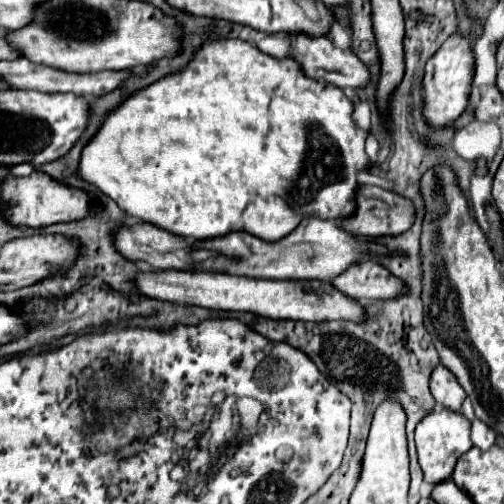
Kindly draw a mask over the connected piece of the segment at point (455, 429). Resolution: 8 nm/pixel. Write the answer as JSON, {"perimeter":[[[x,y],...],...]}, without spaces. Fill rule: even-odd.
{"perimeter":[[[436,408],[416,426],[416,450],[418,450],[418,464],[424,472],[424,482],[436,486],[440,482],[450,480],[456,460],[472,448],[470,440],[470,422],[464,414],[452,412],[446,408]]]}

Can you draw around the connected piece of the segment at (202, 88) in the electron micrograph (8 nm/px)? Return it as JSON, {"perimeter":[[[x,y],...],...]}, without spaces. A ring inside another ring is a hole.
{"perimeter":[[[208,40],[204,42],[204,46],[196,52],[194,60],[182,72],[166,76],[150,84],[148,88],[138,90],[124,102],[124,106],[118,106],[118,110],[106,116],[98,134],[82,150],[78,174],[86,182],[100,188],[106,196],[110,196],[130,216],[162,226],[164,230],[170,230],[174,234],[182,234],[184,238],[190,238],[192,242],[226,236],[238,230],[250,232],[252,236],[264,238],[266,242],[276,242],[284,238],[286,234],[290,234],[290,230],[294,230],[298,222],[302,222],[304,218],[316,216],[316,218],[326,218],[326,220],[328,218],[342,220],[354,214],[356,210],[354,200],[360,186],[356,174],[362,170],[368,170],[372,160],[366,156],[366,150],[364,150],[364,144],[370,132],[354,124],[352,112],[354,112],[354,104],[342,90],[308,78],[296,60],[272,58],[260,52],[256,46],[242,40]]]}

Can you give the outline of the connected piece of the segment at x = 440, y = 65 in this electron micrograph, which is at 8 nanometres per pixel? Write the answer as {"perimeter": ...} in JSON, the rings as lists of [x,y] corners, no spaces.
{"perimeter":[[[452,34],[442,48],[428,60],[424,74],[424,114],[430,124],[446,126],[456,120],[468,106],[472,94],[472,80],[476,74],[474,40],[468,34]]]}

